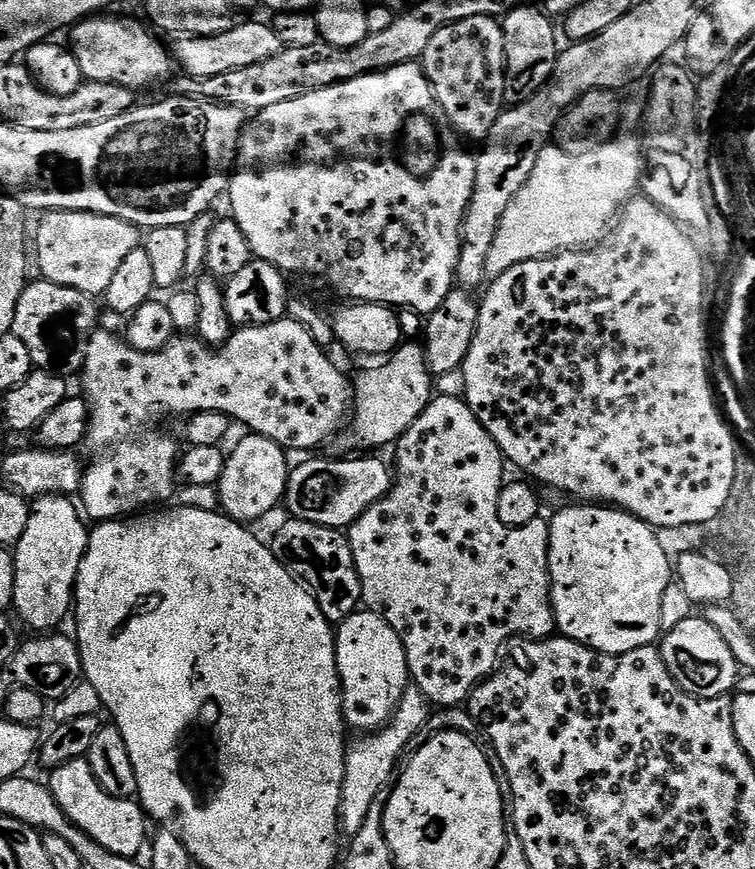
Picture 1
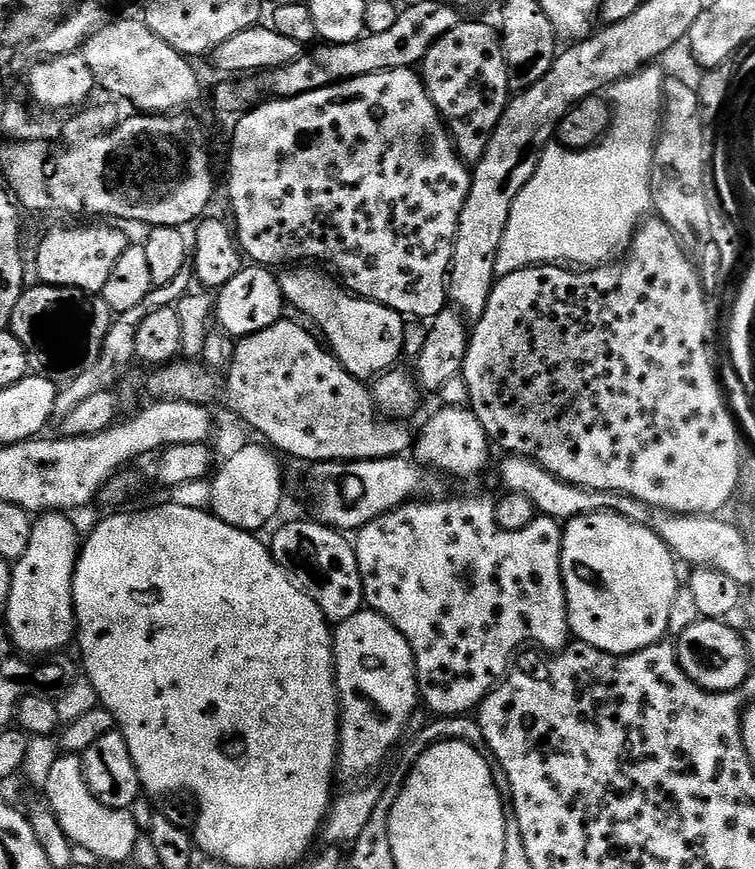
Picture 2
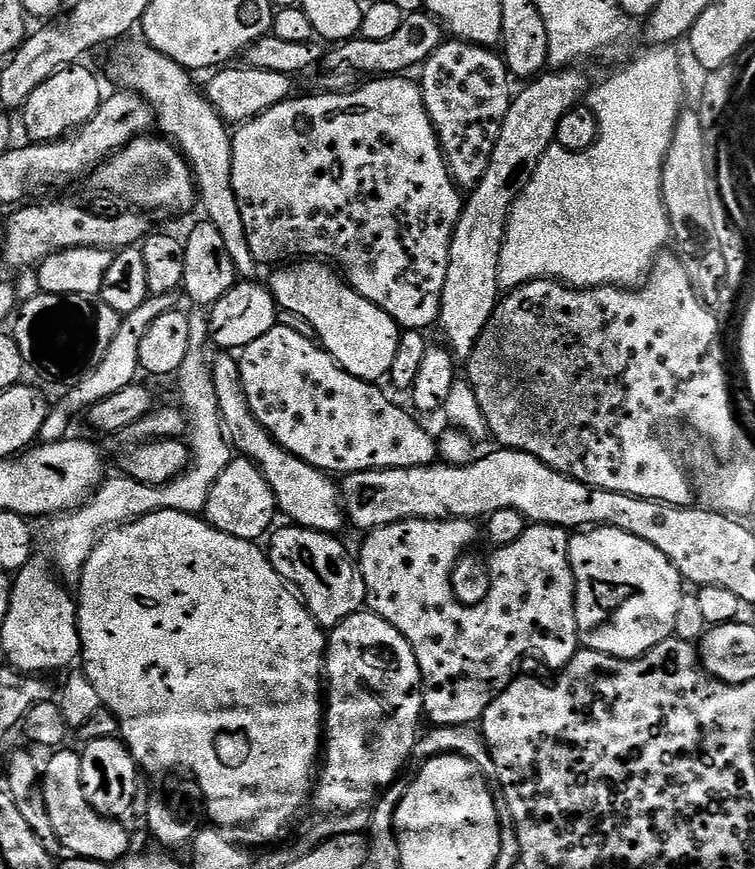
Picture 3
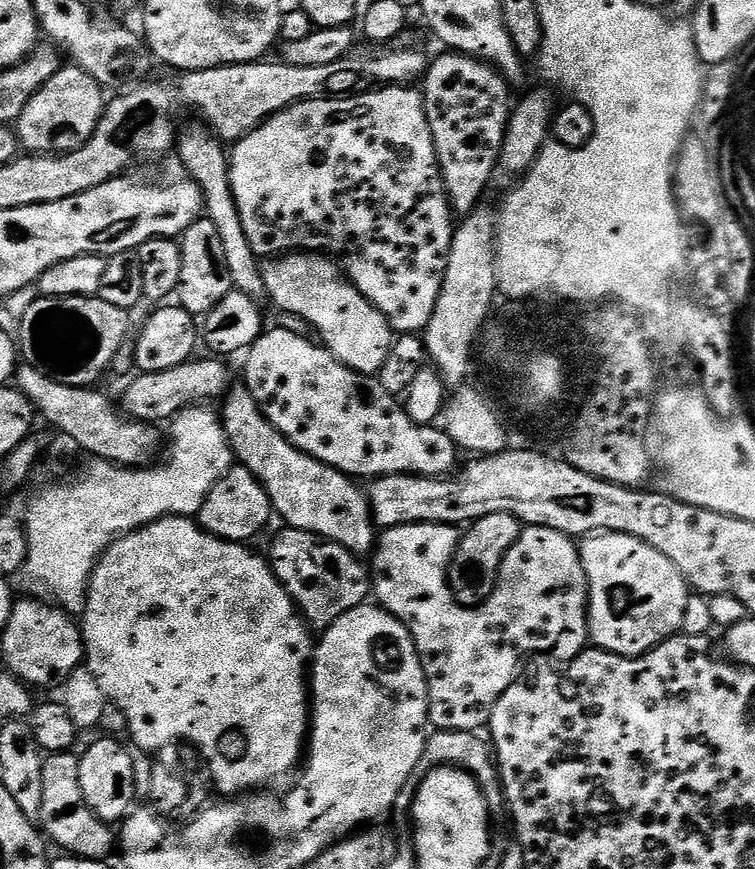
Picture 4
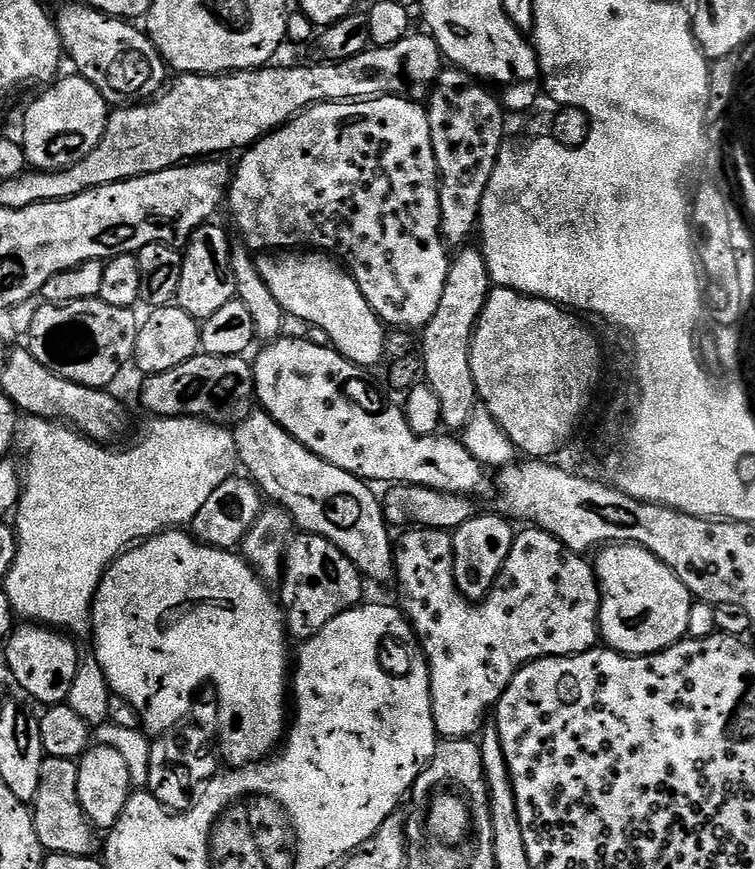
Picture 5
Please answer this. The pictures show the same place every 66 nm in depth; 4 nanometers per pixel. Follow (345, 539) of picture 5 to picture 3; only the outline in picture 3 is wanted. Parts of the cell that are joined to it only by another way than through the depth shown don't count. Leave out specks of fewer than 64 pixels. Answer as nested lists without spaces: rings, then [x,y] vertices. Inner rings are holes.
[[[220,350],[211,357],[212,378],[214,390],[218,396],[218,410],[224,422],[230,443],[243,459],[251,460],[260,465],[268,477],[272,492],[276,496],[276,506],[281,513],[289,516],[293,525],[301,528],[312,528],[316,532],[340,534],[344,524],[346,528],[346,513],[342,503],[342,492],[331,475],[321,472],[313,464],[308,464],[302,458],[290,454],[277,440],[269,434],[252,413],[248,395],[244,392],[244,383],[240,373],[240,361],[231,351]]]

